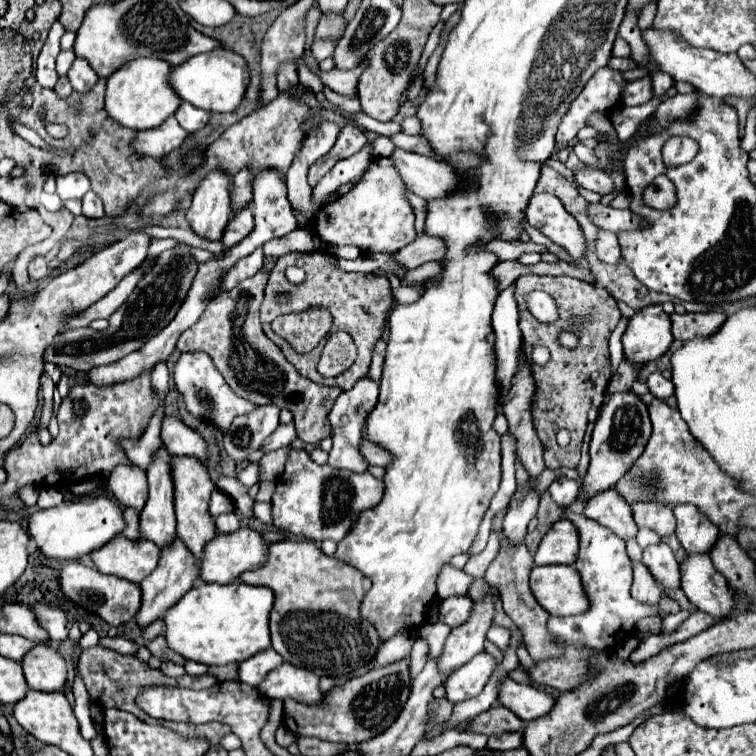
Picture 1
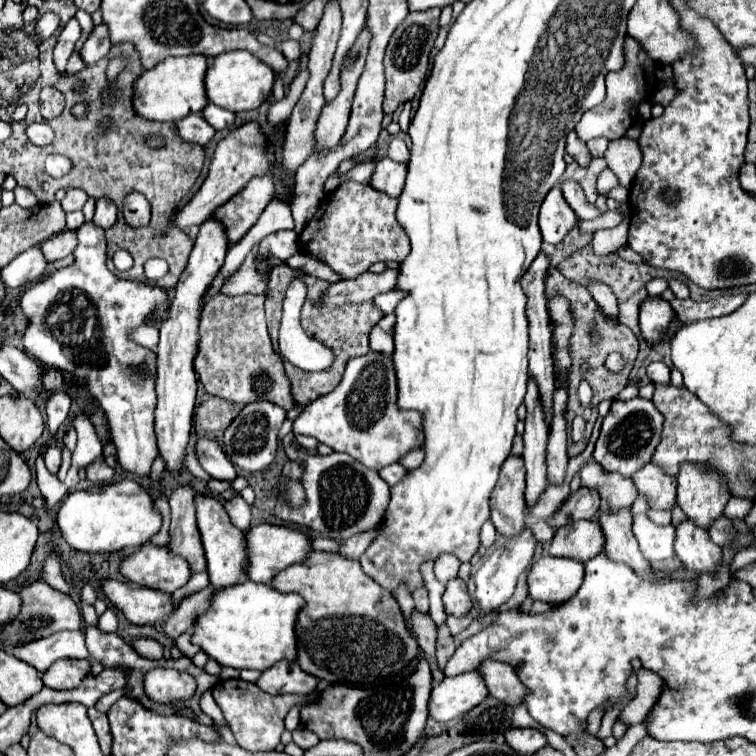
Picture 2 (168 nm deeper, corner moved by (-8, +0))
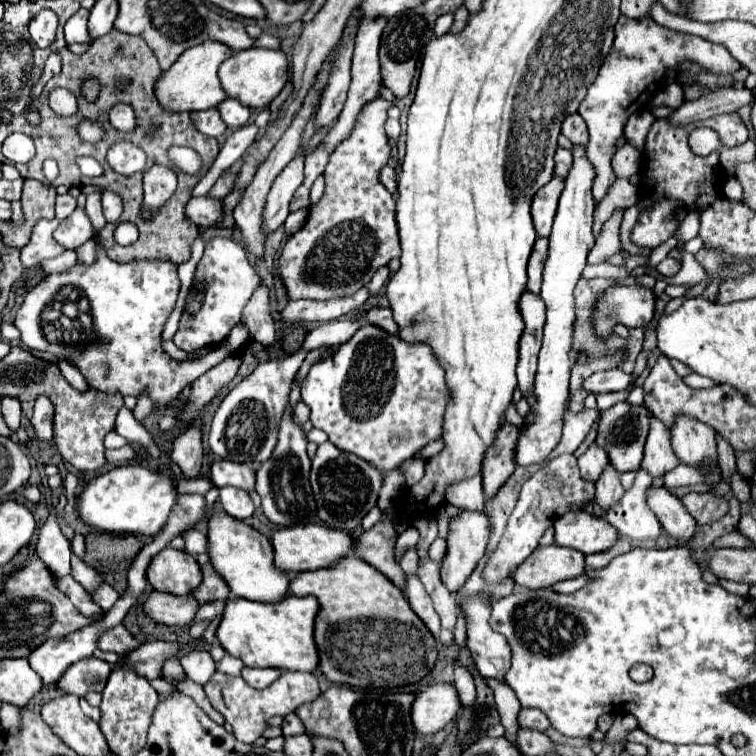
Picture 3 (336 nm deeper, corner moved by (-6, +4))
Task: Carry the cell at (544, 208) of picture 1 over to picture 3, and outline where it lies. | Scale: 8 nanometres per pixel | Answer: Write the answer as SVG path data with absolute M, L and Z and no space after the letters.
M552 176L548 184L544 184L532 198L530 214L534 222L534 230L538 236L550 236L550 228L554 222L554 212L558 208L558 196L562 194L562 178Z

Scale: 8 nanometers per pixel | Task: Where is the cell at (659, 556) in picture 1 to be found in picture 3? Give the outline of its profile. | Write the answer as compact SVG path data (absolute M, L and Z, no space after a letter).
M638 470L634 486L606 510L606 520L620 532L620 536L630 540L656 538L662 532L656 516L646 508L644 492L652 484L652 476L646 470Z

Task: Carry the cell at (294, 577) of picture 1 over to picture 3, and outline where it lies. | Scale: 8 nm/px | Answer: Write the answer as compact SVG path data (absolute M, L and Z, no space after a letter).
M350 556L338 568L302 572L290 590L294 596L316 596L320 602L314 636L322 656L320 672L330 682L352 688L402 688L432 672L438 658L436 638L414 614L402 590L368 562Z

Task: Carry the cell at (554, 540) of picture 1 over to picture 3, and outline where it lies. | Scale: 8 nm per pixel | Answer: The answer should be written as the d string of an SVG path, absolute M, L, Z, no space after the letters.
M586 510L570 512L562 516L556 524L556 544L574 548L582 554L604 552L612 548L620 534L612 524L606 524L606 518L598 518Z

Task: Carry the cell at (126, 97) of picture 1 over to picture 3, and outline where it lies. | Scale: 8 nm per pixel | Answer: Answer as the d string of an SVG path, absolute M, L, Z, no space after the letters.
M206 40L202 44L196 44L192 48L188 48L178 60L176 64L166 70L162 74L162 80L158 80L158 88L156 88L156 96L158 102L170 110L176 112L192 112L192 110L208 110L208 108L216 108L222 100L228 98L228 94L224 92L220 78L218 78L218 68L224 60L228 60L234 52L222 44L222 42L214 42L214 40Z

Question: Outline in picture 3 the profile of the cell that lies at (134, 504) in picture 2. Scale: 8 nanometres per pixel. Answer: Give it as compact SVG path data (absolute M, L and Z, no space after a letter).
M124 464L90 480L80 494L78 510L82 520L94 530L156 536L166 526L178 498L180 492L176 490L172 474L166 470L154 470L142 464Z

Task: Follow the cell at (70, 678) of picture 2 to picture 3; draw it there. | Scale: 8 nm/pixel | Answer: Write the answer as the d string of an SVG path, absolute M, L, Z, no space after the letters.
M90 656L74 664L74 668L68 668L66 676L62 676L62 680L58 682L58 688L76 696L86 696L88 692L102 692L110 672L112 664Z

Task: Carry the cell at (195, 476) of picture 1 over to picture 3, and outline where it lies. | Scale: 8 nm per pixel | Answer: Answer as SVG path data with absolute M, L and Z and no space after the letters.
M226 512L214 514L208 520L208 554L214 568L218 568L218 574L222 574L230 584L234 598L274 604L290 596L292 576L274 566L274 548L268 536L240 520L234 520Z

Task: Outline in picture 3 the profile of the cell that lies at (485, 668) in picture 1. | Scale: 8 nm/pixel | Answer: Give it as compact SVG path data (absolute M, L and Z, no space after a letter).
M434 684L418 692L410 708L416 734L436 734L456 718L460 706L458 692L452 684Z

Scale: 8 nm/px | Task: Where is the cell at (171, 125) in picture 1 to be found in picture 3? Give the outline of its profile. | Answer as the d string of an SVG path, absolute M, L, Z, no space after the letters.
M210 108L210 110L204 110L204 112L192 112L190 116L192 116L196 128L198 128L202 134L212 136L212 138L222 136L222 134L226 132L226 128L228 128L228 126L222 122L222 118L220 118L218 108Z

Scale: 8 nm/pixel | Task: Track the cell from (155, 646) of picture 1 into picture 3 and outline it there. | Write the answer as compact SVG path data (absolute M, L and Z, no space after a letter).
M204 564L202 566L202 588L198 588L198 592L194 592L194 596L200 600L200 604L204 602L224 602L228 596L230 596L230 588L226 584L226 580L212 568L212 564Z

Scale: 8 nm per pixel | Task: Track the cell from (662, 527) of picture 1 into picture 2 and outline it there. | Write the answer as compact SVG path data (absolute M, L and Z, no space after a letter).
M648 462L636 476L632 478L638 494L648 498L650 508L654 510L674 510L676 506L676 480L672 476L664 476L656 464Z

